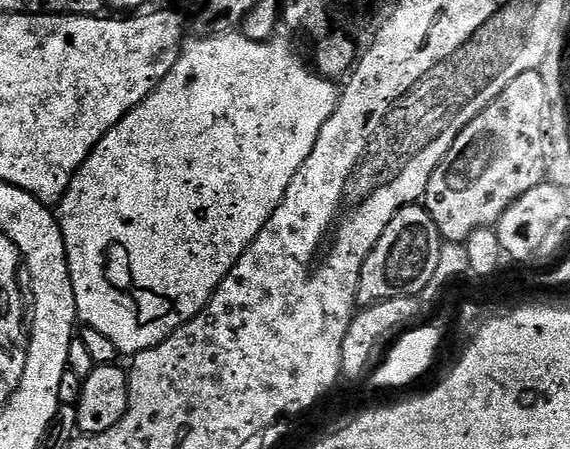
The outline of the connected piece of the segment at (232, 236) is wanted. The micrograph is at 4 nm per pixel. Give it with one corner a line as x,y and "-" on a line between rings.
226,33
224,35
213,35
210,39
198,39
193,37
190,38
190,40
190,43
188,40
188,42
180,48
175,65
169,70
167,77
158,83
155,90
150,93
138,107
128,111
128,113
97,142
95,149
86,157
85,164
78,169
73,180
70,181
68,189
65,190
64,195
61,196
59,200
59,206
61,206
61,208
56,208
55,211
57,222
61,225
61,236
63,237
63,245
65,246
65,256
67,257
67,265
69,266
69,276
71,277
71,285
73,286
75,305
77,306
77,318
84,326
96,329
98,333
103,333
103,337
107,337
107,341
111,341
111,345
115,345
117,352
122,356
126,355
126,357
138,355
141,351
146,351
155,345
159,345
172,331
179,329
188,319
195,318
196,315
208,305
215,288
223,281
223,277
227,277
229,270
237,264
238,257
253,244
253,240
256,239
257,234
263,229
263,225
271,217
273,210
283,201
283,197
287,193
287,185
291,185
291,177
295,177
295,173
301,168
303,161
307,161
311,149
315,147
319,129
323,127
327,121
327,117
331,117
331,113
337,108
339,102
338,84
332,79
322,79
320,75
314,73
308,66
305,68
304,65
293,56
292,49
281,40
281,37
274,38
272,42
256,43
240,33

